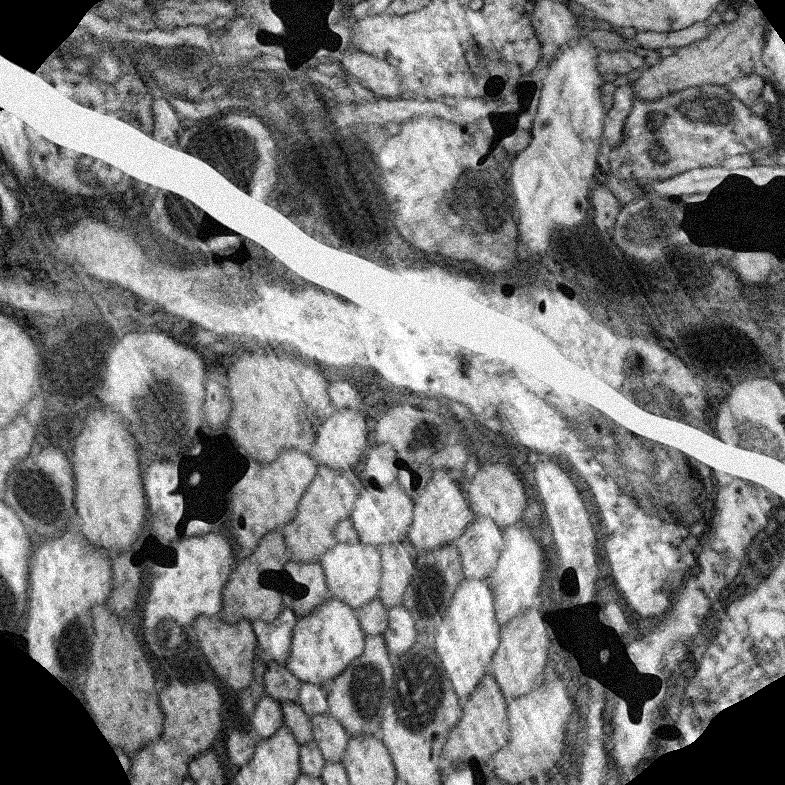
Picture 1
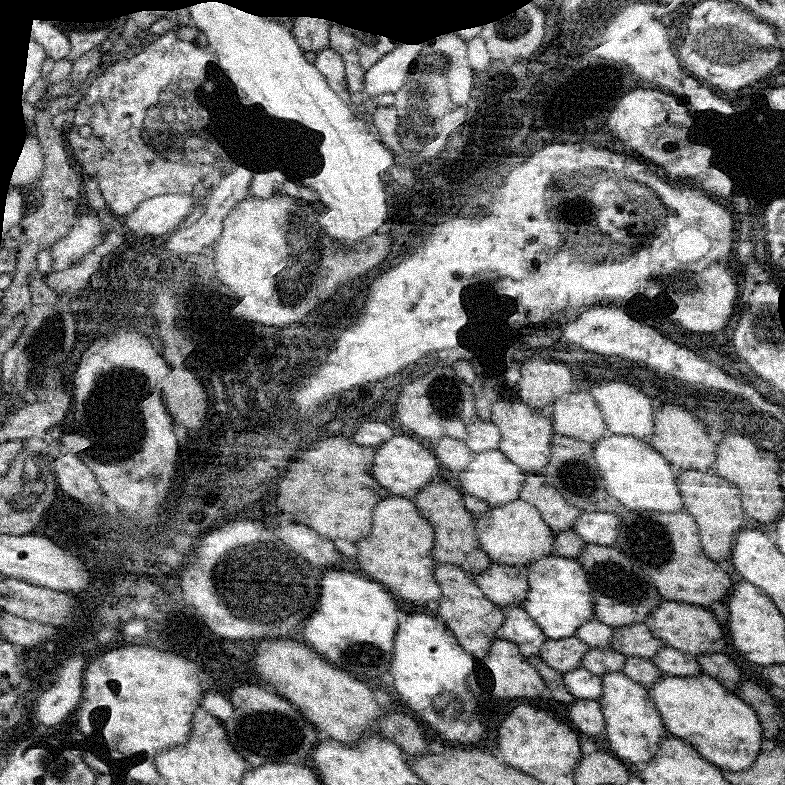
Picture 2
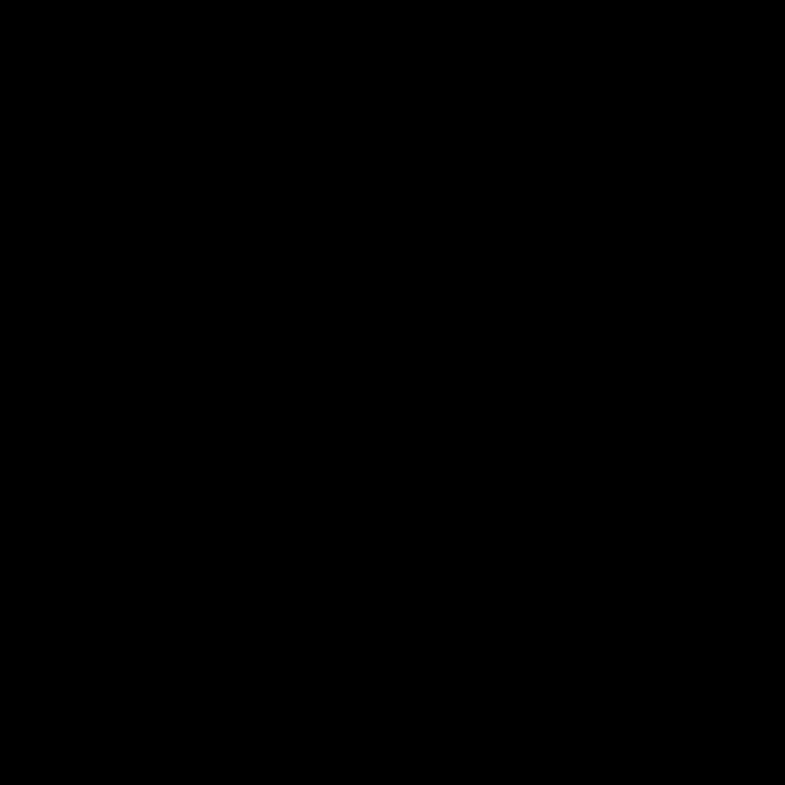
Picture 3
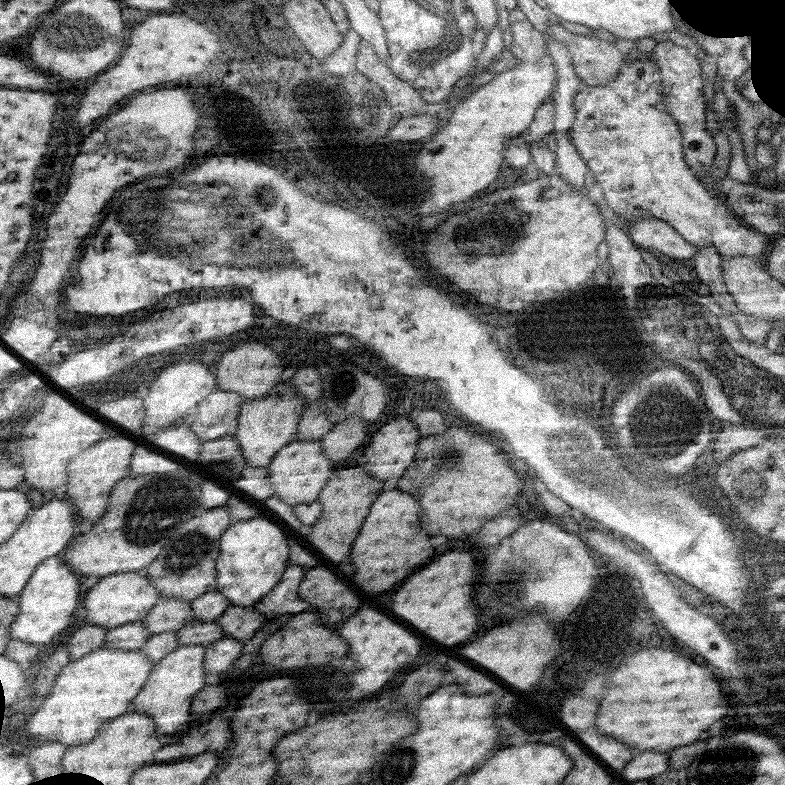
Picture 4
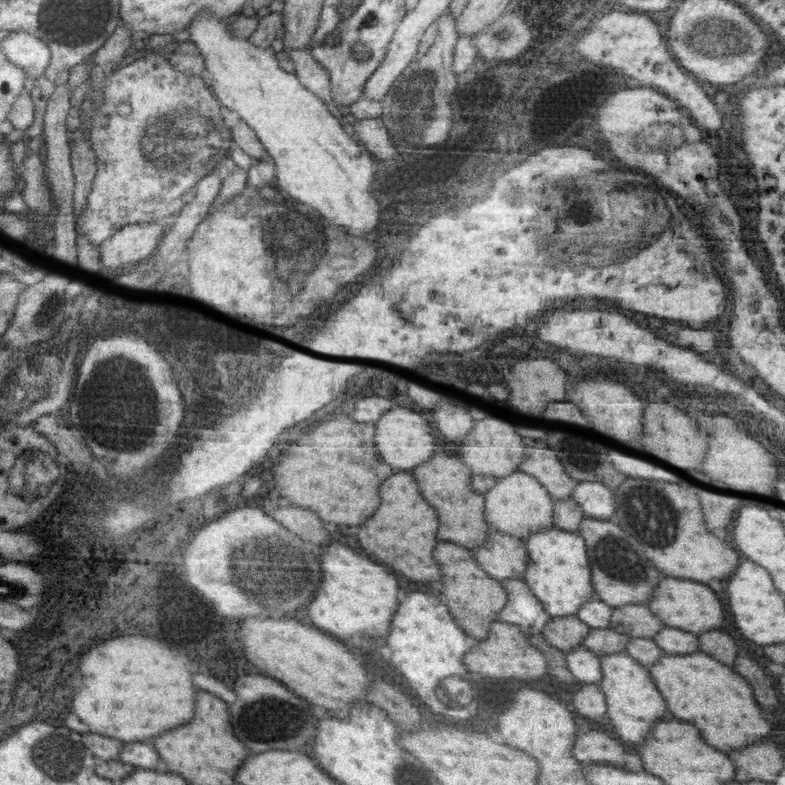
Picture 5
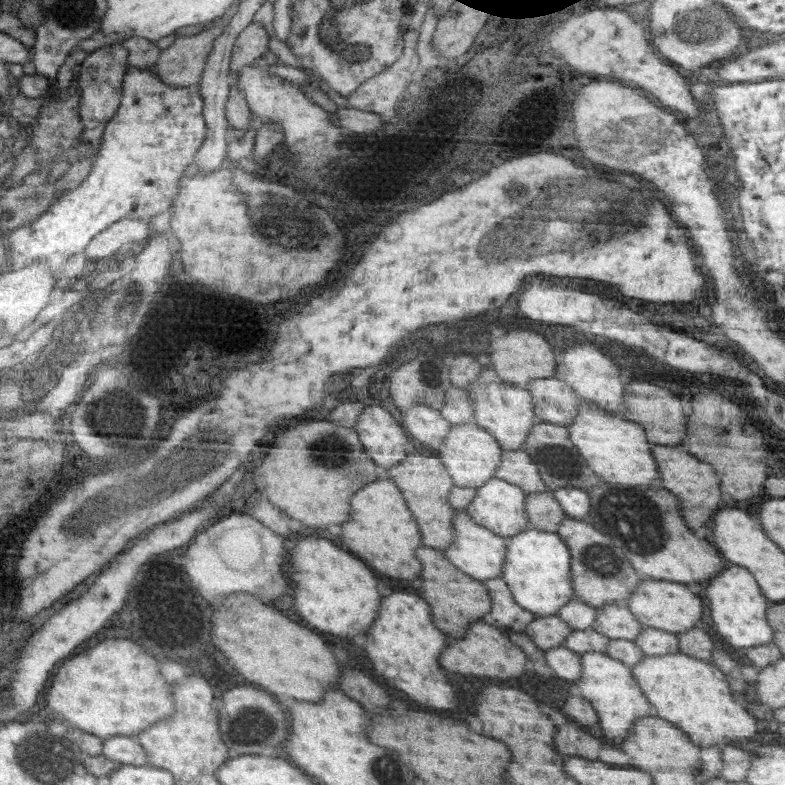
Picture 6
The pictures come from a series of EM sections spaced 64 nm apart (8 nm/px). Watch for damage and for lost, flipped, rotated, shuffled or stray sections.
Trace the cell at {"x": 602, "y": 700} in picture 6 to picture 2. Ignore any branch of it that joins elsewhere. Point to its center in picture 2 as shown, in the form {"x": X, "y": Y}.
{"x": 632, "y": 727}

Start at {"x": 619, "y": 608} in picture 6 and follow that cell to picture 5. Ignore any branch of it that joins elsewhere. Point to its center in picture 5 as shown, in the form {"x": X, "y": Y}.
{"x": 634, "y": 621}

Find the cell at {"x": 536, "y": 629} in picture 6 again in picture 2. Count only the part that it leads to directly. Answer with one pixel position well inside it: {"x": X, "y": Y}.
{"x": 563, "y": 655}

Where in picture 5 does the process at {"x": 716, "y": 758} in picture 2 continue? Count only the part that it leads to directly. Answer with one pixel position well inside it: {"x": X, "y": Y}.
{"x": 693, "y": 688}

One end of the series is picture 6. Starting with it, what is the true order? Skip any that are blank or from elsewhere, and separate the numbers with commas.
6, 4, 1, 5, 2

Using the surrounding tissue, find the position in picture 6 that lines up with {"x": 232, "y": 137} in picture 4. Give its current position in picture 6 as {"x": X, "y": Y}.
{"x": 547, "y": 131}

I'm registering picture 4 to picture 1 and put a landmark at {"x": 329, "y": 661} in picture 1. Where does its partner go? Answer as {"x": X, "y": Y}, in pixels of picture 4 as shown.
{"x": 227, "y": 571}

